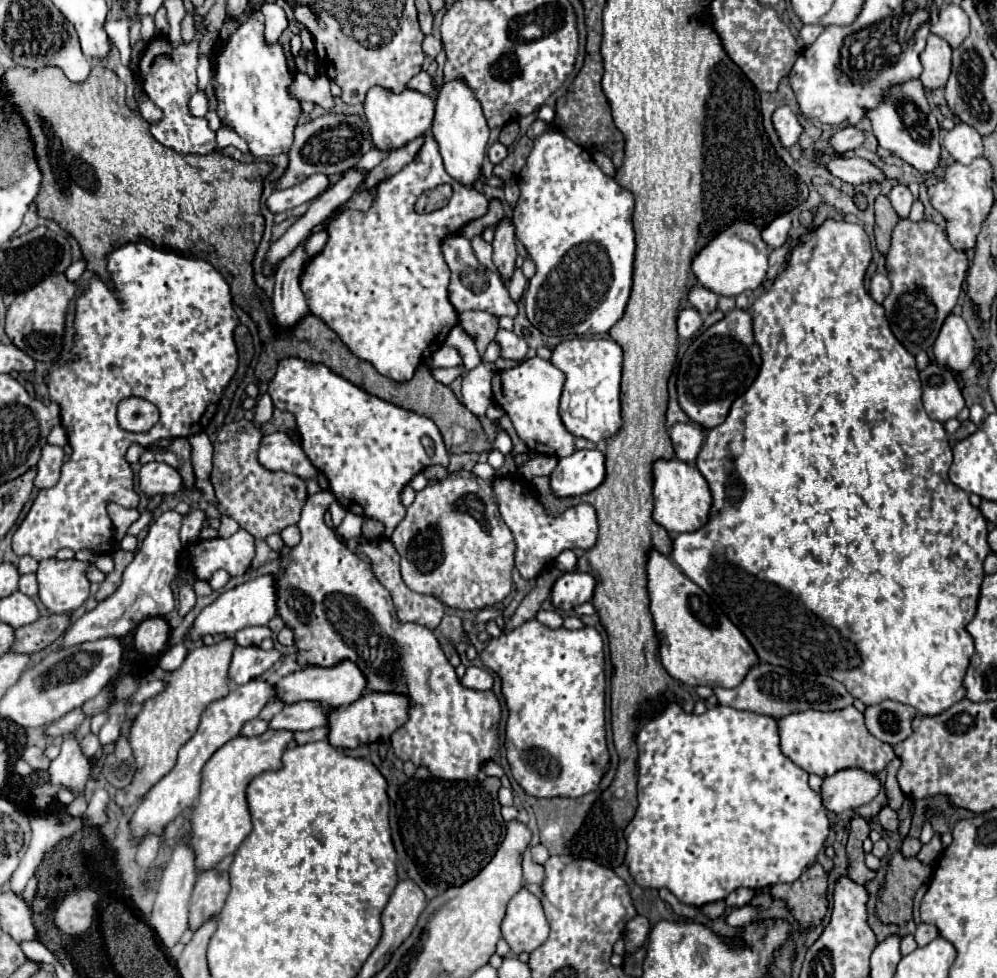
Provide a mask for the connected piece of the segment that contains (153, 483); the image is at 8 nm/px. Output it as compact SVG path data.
M159 461L145 463L141 467L139 481L141 481L141 489L147 497L153 497L157 493L173 495L183 489L183 479L181 479L179 471L167 463L159 463Z

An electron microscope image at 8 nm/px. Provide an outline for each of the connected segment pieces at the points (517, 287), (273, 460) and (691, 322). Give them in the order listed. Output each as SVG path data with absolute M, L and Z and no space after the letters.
M517 267L517 271L513 273L513 279L511 279L511 283L509 283L509 295L511 295L513 301L519 301L519 299L521 299L523 289L525 289L525 283L527 283L527 279L525 279L521 267Z
M273 433L263 437L259 463L269 471L285 471L301 479L317 479L319 475L313 463L309 463L309 457L301 449L301 445L295 445L285 433Z
M693 307L683 309L681 315L679 315L679 319L677 319L679 337L683 337L683 339L691 339L691 337L699 331L701 325L703 325L703 319L701 319L701 315L699 315Z

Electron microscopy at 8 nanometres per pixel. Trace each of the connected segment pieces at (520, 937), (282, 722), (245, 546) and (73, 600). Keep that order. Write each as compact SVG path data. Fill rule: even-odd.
M523 887L507 905L507 915L503 921L503 939L511 945L515 955L527 951L531 953L549 935L549 923L545 919L539 897Z
M293 703L285 705L271 721L269 729L273 731L309 731L323 727L327 723L329 709L323 709L317 703Z
M239 529L235 535L223 539L199 539L195 547L187 547L181 551L179 559L189 563L193 577L201 581L209 581L211 575L219 569L225 569L229 575L245 575L255 557L253 537Z
M47 559L39 563L39 599L51 613L71 613L89 597L89 579L85 577L89 563L77 559Z

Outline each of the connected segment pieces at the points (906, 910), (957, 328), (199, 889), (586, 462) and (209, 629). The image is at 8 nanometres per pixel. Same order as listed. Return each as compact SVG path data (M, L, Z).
M895 851L877 893L877 917L887 925L905 925L911 919L913 897L929 875L929 865L923 865L917 857L903 857L901 851Z
M949 315L933 345L935 361L953 373L963 373L975 359L975 337L959 315Z
M215 869L205 871L197 877L189 907L189 929L197 931L201 923L217 917L229 895L229 875L217 873Z
M581 449L559 459L551 473L551 489L559 497L585 495L605 481L605 455L599 449Z
M263 575L257 579L251 579L235 589L223 591L211 605L207 605L199 617L193 621L189 631L185 633L185 639L203 639L205 635L227 635L233 637L235 631L251 625L267 625L277 615L277 593L275 593L275 577Z

